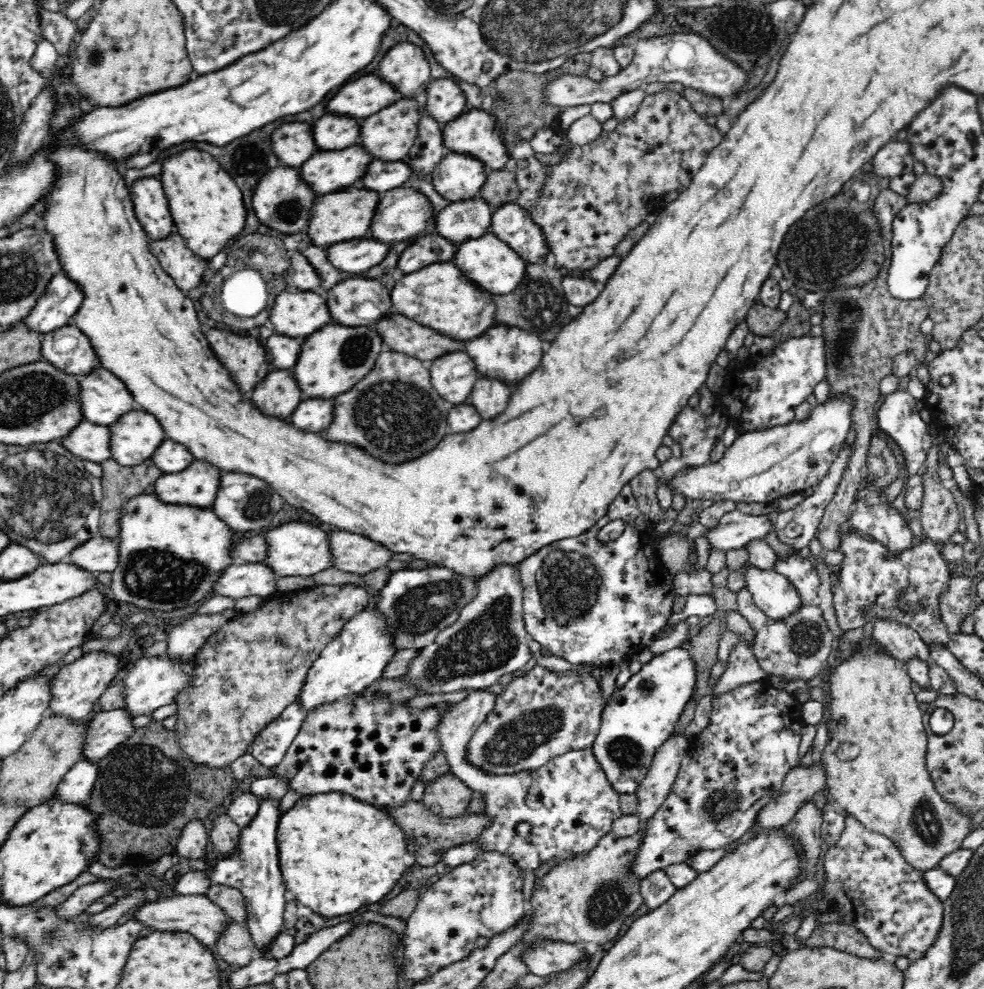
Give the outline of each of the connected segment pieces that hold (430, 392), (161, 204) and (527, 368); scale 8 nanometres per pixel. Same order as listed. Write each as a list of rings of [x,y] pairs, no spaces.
[[[383,350],[378,354],[374,370],[362,378],[354,390],[348,390],[334,400],[334,422],[328,430],[324,430],[324,438],[370,450],[370,456],[386,458],[386,464],[400,464],[406,462],[406,458],[422,456],[422,450],[430,450],[434,442],[442,440],[442,434],[450,434],[446,420],[452,407],[451,402],[442,400],[434,390],[427,363],[400,351]]]
[[[140,178],[130,185],[136,218],[151,241],[162,240],[172,232],[172,216],[162,184],[156,178]]]
[[[495,323],[494,328],[486,330],[486,334],[482,334],[482,338],[466,342],[462,350],[468,353],[474,361],[479,376],[498,379],[503,383],[520,382],[524,376],[528,376],[530,372],[534,372],[540,366],[540,358],[544,354],[540,342],[540,337],[530,331]]]

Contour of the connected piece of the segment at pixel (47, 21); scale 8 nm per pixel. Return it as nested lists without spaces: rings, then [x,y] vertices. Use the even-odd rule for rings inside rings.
[[[47,9],[38,10],[43,37],[49,40],[59,54],[67,54],[75,45],[74,37],[79,35],[76,21],[71,22],[60,11],[51,12]]]

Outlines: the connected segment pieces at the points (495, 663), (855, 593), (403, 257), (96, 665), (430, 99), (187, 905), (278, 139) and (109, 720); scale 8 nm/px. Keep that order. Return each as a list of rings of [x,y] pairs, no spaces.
[[[500,565],[494,566],[494,569],[488,571],[478,582],[476,597],[472,598],[464,609],[461,611],[457,622],[454,625],[443,629],[437,634],[436,639],[432,644],[417,650],[417,654],[414,658],[410,658],[408,662],[408,671],[402,676],[405,677],[406,681],[416,690],[416,694],[420,695],[434,695],[434,694],[450,694],[458,691],[479,691],[488,688],[489,686],[495,685],[499,682],[506,680],[506,677],[510,676],[516,670],[525,668],[526,664],[530,660],[534,660],[535,657],[528,647],[528,634],[524,621],[524,610],[523,610],[523,592],[522,583],[520,582],[520,571],[514,565]]]
[[[850,531],[841,534],[840,544],[836,550],[843,554],[843,559],[834,569],[834,580],[831,591],[833,593],[832,603],[836,612],[838,627],[843,632],[862,628],[864,626],[864,616],[862,608],[874,610],[874,618],[890,618],[890,622],[902,623],[902,626],[908,626],[910,629],[920,634],[922,641],[928,646],[934,646],[934,643],[947,645],[950,639],[950,633],[947,631],[946,624],[942,621],[942,615],[938,606],[938,594],[944,592],[944,586],[950,580],[950,570],[946,566],[946,560],[934,543],[920,544],[914,543],[914,548],[900,551],[896,554],[890,554],[888,547],[881,542],[874,541],[872,538],[860,535],[857,532]]]
[[[436,232],[420,236],[398,256],[397,272],[411,274],[414,270],[422,270],[435,263],[450,263],[454,254],[457,254],[457,244],[448,241],[446,237]]]
[[[92,652],[68,666],[60,665],[56,669],[57,676],[53,679],[48,715],[62,715],[70,719],[84,718],[86,712],[94,708],[96,700],[108,689],[108,684],[116,672],[118,672],[118,658],[104,652]]]
[[[434,79],[425,89],[426,104],[421,111],[428,113],[434,121],[447,123],[462,115],[466,99],[454,79]]]
[[[176,895],[161,899],[146,900],[146,904],[137,908],[131,917],[138,919],[140,925],[146,925],[153,931],[186,931],[203,944],[214,944],[225,930],[230,917],[224,914],[222,907],[216,905],[207,895]]]
[[[290,122],[278,126],[272,132],[272,148],[283,166],[300,168],[316,152],[310,124]]]
[[[126,709],[95,712],[84,738],[82,762],[97,763],[132,734],[132,717]]]

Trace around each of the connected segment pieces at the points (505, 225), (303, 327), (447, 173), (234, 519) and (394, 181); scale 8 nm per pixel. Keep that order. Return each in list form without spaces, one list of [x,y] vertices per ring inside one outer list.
[[[505,203],[494,210],[489,232],[508,243],[527,263],[538,263],[542,258],[549,257],[542,229],[518,204]]]
[[[283,290],[274,300],[268,319],[274,325],[274,333],[290,334],[290,337],[299,340],[333,323],[324,294],[312,291],[292,294]]]
[[[448,152],[432,172],[434,189],[450,202],[466,201],[477,196],[487,180],[483,163],[473,156]]]
[[[224,473],[220,474],[220,487],[210,508],[231,529],[261,530],[272,522],[274,514],[282,508],[282,504],[284,504],[282,500],[283,497],[262,479],[249,474]]]
[[[374,160],[370,162],[370,174],[366,174],[366,182],[362,182],[362,186],[370,186],[370,190],[386,192],[404,186],[410,174],[412,174],[410,166],[404,162]]]

